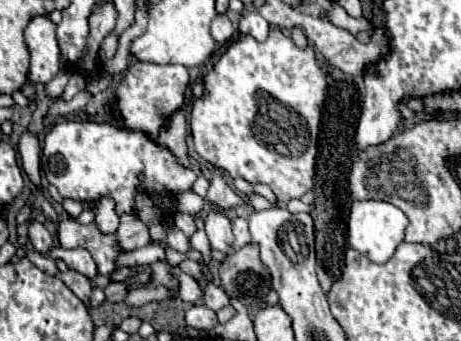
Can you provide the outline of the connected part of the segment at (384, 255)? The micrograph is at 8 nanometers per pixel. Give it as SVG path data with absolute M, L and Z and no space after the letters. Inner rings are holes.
M355 201L349 215L349 245L369 257L373 263L385 263L395 253L395 247L403 241L407 229L407 215L399 207L385 201Z

